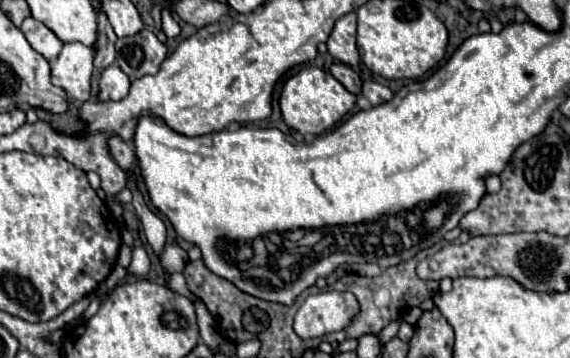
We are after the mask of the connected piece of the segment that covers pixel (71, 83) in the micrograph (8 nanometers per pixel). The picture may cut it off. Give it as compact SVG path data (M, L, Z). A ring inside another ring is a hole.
M65 43L59 57L51 63L51 83L77 101L89 101L93 57L95 49L81 43Z

